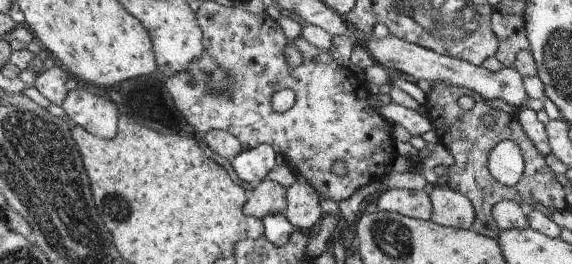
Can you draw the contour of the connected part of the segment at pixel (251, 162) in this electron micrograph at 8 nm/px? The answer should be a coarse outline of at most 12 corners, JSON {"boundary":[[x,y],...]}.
{"boundary":[[269,144],[230,160],[239,179],[259,183],[281,161]]}

